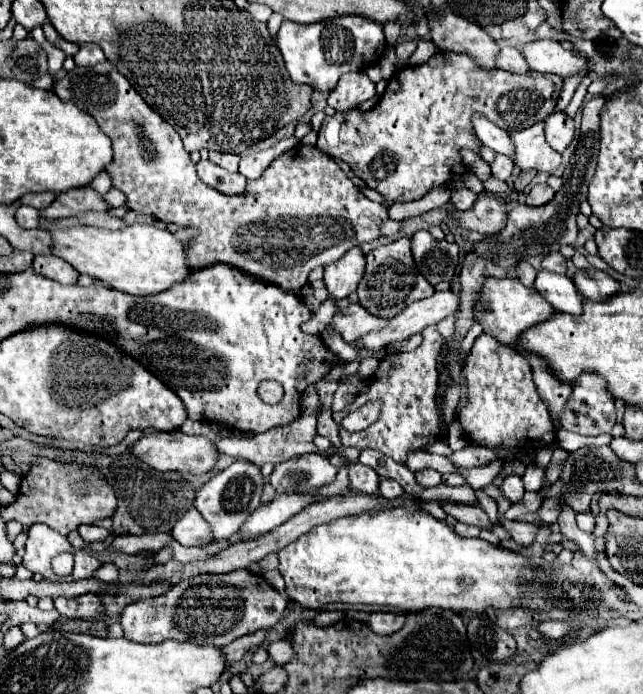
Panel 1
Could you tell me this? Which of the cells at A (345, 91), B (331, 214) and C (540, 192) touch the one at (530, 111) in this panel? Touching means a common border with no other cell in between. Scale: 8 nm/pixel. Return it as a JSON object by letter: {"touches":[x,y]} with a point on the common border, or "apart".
{"A":{"touches":[347,110]},"B":{"touches":[325,153]},"C":"apart"}

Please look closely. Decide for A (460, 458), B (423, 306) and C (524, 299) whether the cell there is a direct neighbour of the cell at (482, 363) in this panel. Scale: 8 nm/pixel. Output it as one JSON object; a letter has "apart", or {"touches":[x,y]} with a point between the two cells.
{"A":{"touches":[483,445]},"B":"apart","C":{"touches":[500,341]}}

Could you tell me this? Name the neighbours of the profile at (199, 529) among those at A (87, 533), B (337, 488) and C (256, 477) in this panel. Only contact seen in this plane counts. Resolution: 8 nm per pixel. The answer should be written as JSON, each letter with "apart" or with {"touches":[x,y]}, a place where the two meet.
{"A":"apart","B":"apart","C":{"touches":[205,520]}}

